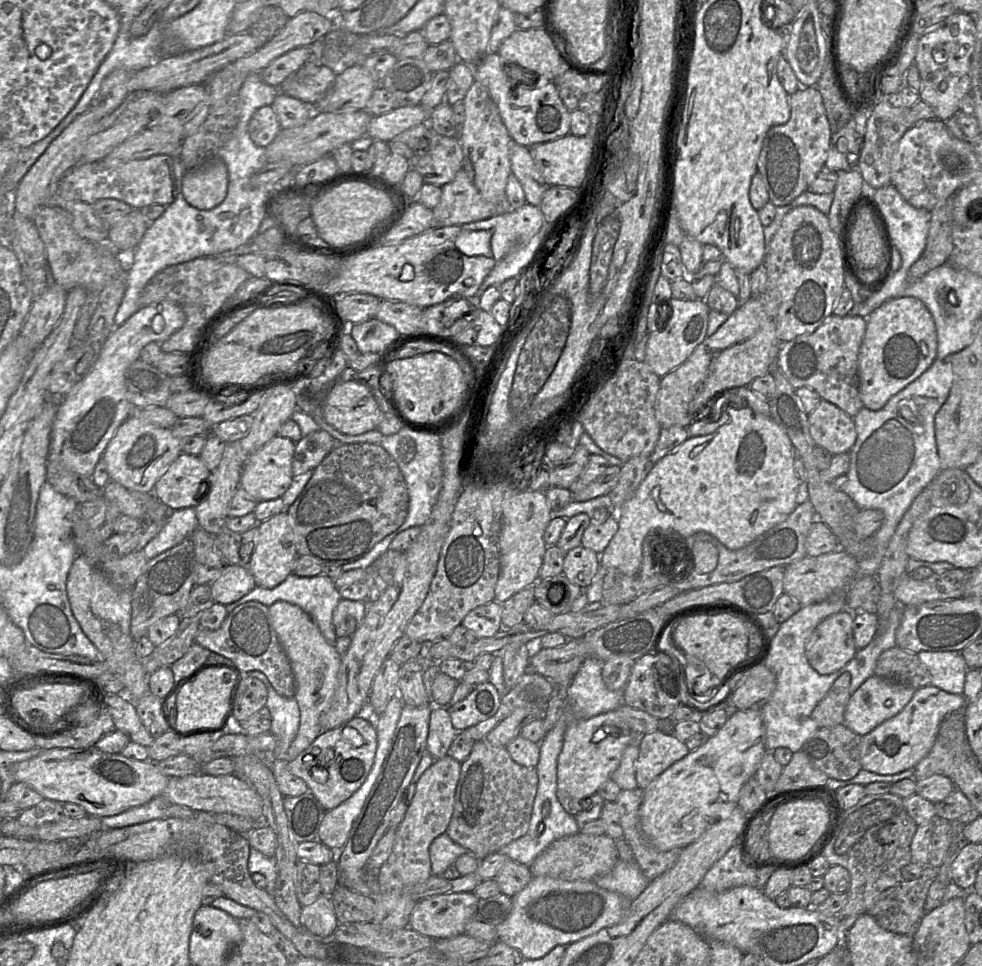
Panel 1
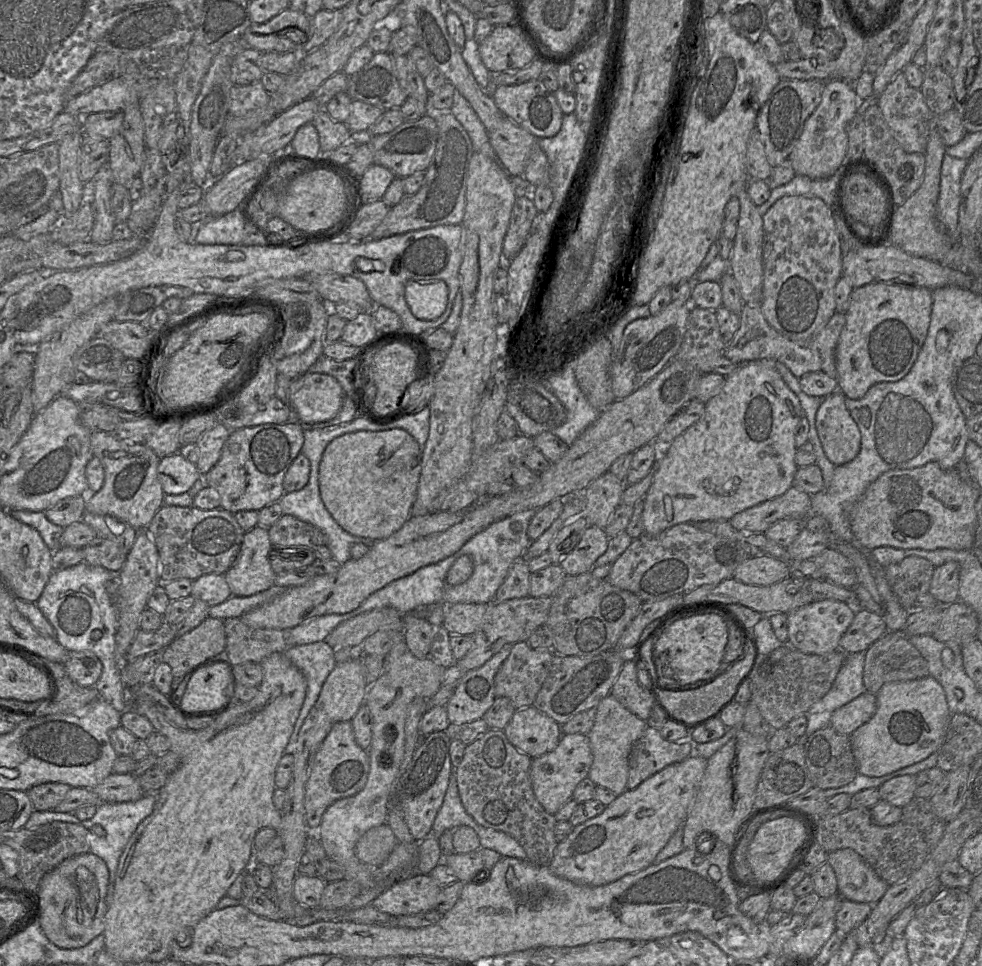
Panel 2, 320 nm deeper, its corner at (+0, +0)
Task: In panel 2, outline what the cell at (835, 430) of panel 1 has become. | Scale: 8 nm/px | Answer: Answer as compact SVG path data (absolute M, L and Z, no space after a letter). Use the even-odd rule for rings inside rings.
M836 390L819 406L815 426L823 452L836 466L852 461L859 453L861 435L845 406L845 396Z

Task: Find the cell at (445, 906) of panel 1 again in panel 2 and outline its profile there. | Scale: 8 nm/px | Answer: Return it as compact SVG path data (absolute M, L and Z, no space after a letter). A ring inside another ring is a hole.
M418 873L391 885L371 905L392 916L417 914L436 909L441 891L429 875Z

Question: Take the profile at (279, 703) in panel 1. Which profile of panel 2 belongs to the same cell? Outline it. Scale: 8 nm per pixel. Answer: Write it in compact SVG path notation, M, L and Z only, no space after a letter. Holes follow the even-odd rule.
M325 640L290 646L284 654L303 673L307 681L306 697L284 751L284 754L293 754L300 729L310 709L317 701L325 680L337 663L334 658L334 649Z

